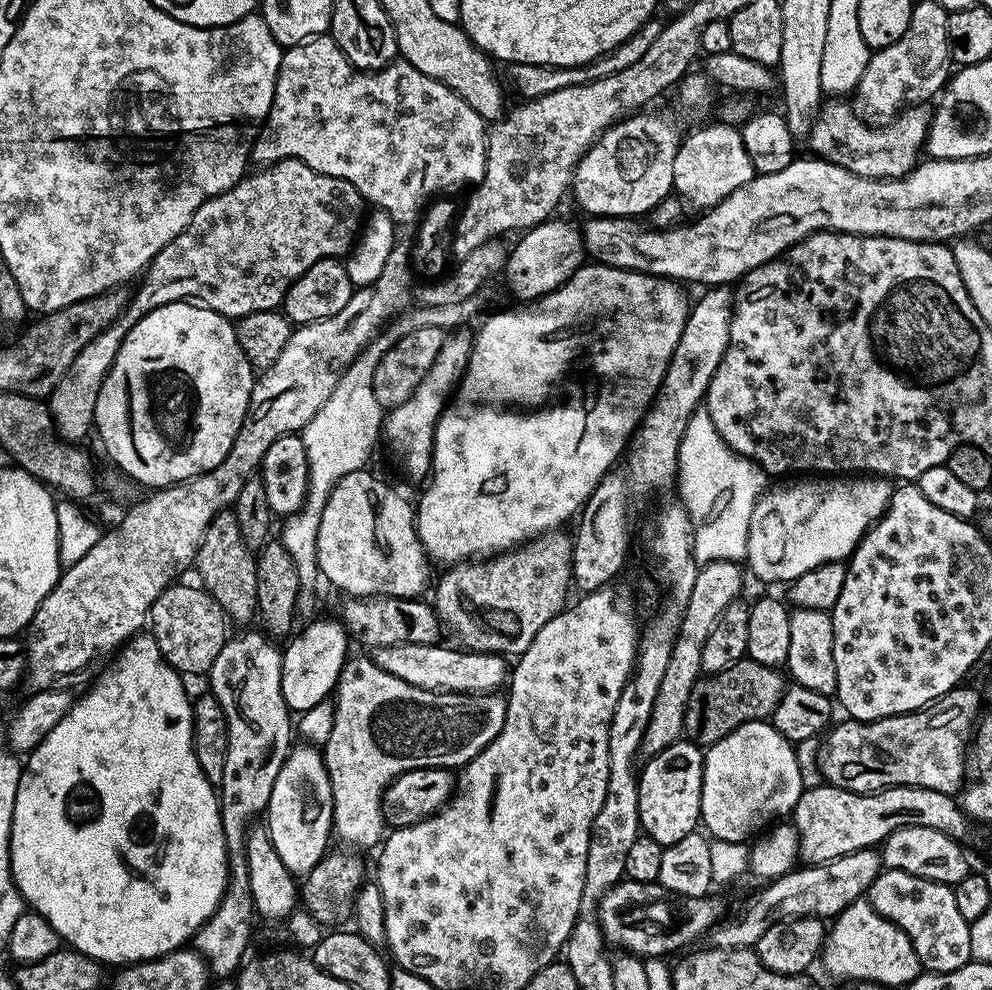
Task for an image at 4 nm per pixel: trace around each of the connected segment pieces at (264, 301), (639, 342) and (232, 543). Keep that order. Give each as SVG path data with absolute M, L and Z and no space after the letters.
M280 160L276 164L260 166L257 172L249 171L230 190L204 200L190 218L186 230L178 234L158 253L139 277L134 295L124 312L111 325L79 351L70 370L46 397L48 412L56 435L65 442L80 442L96 422L98 394L114 366L114 358L124 341L124 335L146 314L167 304L199 302L205 308L229 318L239 318L255 312L271 312L284 303L284 295L293 280L310 270L314 262L329 258L344 258L353 249L354 241L362 228L366 201L360 191L342 178L318 174L301 160Z
M595 262L585 263L570 279L567 280L558 290L554 290L545 296L539 296L537 300L529 300L527 302L517 303L517 308L504 308L501 312L496 312L480 329L477 330L476 336L472 340L472 353L468 359L468 365L464 371L464 376L456 386L454 398L449 399L444 405L444 412L440 415L436 423L436 434L434 436L434 446L432 447L432 471L426 481L424 493L420 496L420 505L417 503L414 508L416 518L416 529L420 535L420 541L424 543L424 550L428 553L433 561L441 560L444 566L451 566L461 562L472 562L477 558L491 558L501 552L511 552L513 548L526 544L533 540L535 536L540 536L544 532L550 532L564 526L564 523L575 517L577 513L583 509L584 505L591 498L592 492L599 483L602 482L608 472L613 471L616 459L625 455L626 449L629 447L630 441L640 426L641 420L644 418L644 413L647 412L649 404L656 399L656 392L660 388L660 384L664 380L664 375L668 369L668 362L674 354L674 346L678 346L678 338L682 338L682 326L686 326L686 318L688 317L689 301L684 301L684 292L679 283L674 280L667 279L662 276L651 276L645 272L631 272L625 268L611 268L608 264L598 264Z
M235 511L219 512L214 518L214 522L210 522L210 526L206 526L206 534L200 543L200 549L196 555L194 565L195 571L200 571L199 583L205 592L209 592L218 602L218 606L224 611L225 617L229 621L232 620L236 624L244 624L248 619L257 615L256 610L256 556L253 549L246 546L246 542L242 538L242 526L238 524L238 518Z

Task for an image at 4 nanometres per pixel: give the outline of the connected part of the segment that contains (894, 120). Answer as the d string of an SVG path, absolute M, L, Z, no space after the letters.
M832 98L829 101L829 104L827 101L817 111L812 127L808 130L806 141L807 147L812 147L816 151L813 153L819 159L829 160L854 174L874 178L875 180L899 180L907 176L916 167L928 138L928 127L932 124L932 112L927 107L909 106L903 112L896 113L887 122L881 123L879 126L873 126L869 121L860 119L851 103L843 104L845 101L840 98Z

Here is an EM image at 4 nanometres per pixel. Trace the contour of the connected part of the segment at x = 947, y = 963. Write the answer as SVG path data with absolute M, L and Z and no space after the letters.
M897 868L881 871L880 876L868 887L866 899L872 903L874 910L882 914L890 922L894 922L910 938L914 950L918 954L921 965L929 972L949 972L966 966L972 960L970 950L970 921L962 918L962 913L954 902L952 888L926 878L918 878L914 874L906 874Z

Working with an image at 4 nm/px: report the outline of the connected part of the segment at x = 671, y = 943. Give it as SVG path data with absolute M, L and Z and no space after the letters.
M627 878L621 879L600 899L598 915L600 917L600 929L604 931L604 939L609 945L621 944L621 949L627 950L631 955L641 958L664 958L675 948L696 940L700 935L711 933L721 919L720 904L712 900L711 895L706 896L679 896L673 892L667 892L660 883L647 884L646 882L634 882Z

